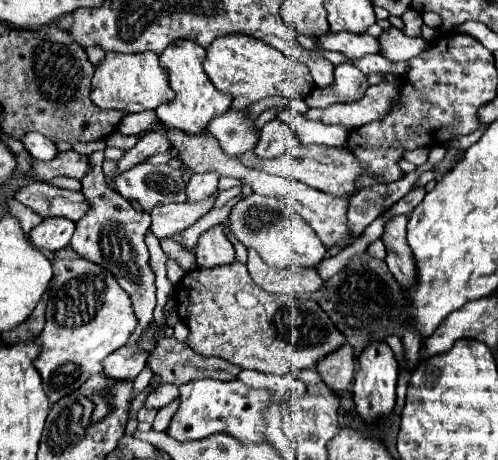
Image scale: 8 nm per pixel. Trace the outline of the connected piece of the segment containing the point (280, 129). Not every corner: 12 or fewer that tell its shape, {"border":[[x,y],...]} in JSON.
{"border":[[280,118],[266,122],[254,148],[258,158],[276,158],[296,148],[292,128]]}

